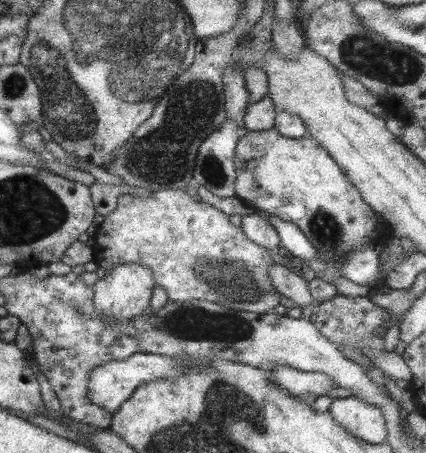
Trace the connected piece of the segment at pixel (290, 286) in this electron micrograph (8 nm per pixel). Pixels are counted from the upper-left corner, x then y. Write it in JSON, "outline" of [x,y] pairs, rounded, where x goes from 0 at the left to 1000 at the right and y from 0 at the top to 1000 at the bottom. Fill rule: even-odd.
{"outline":[[[646,583],[631,592],[631,611],[655,649],[685,662],[690,675],[709,682],[732,667],[735,658],[728,653],[721,620],[702,603]]]}

